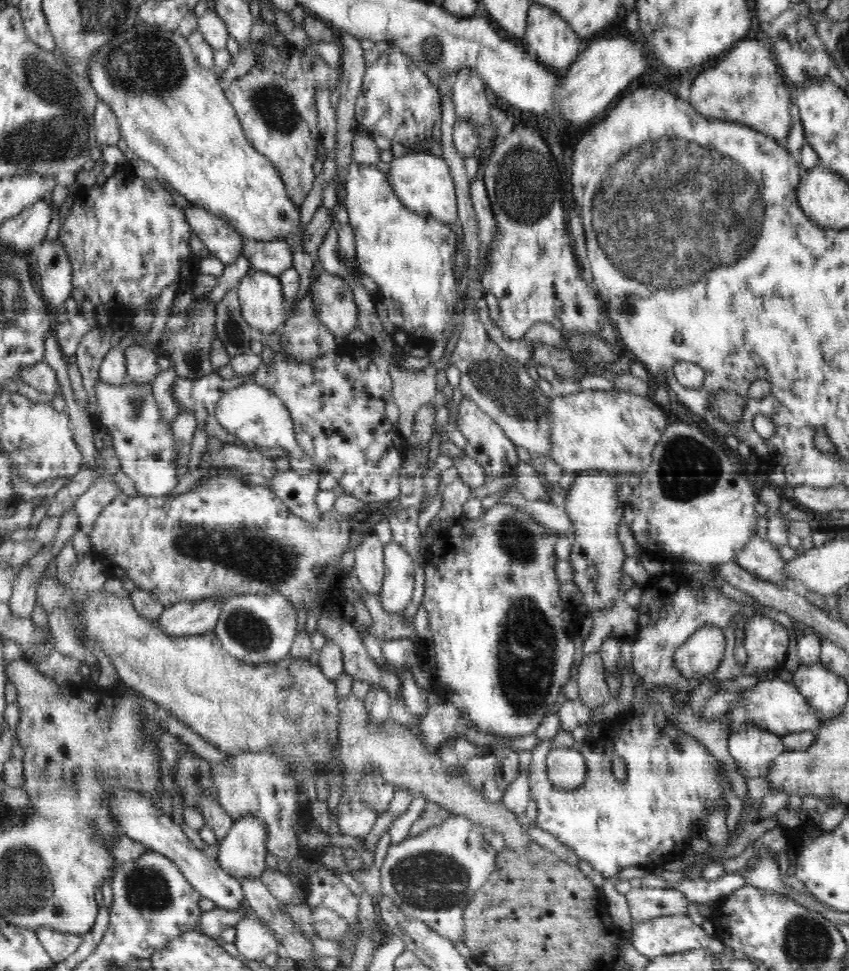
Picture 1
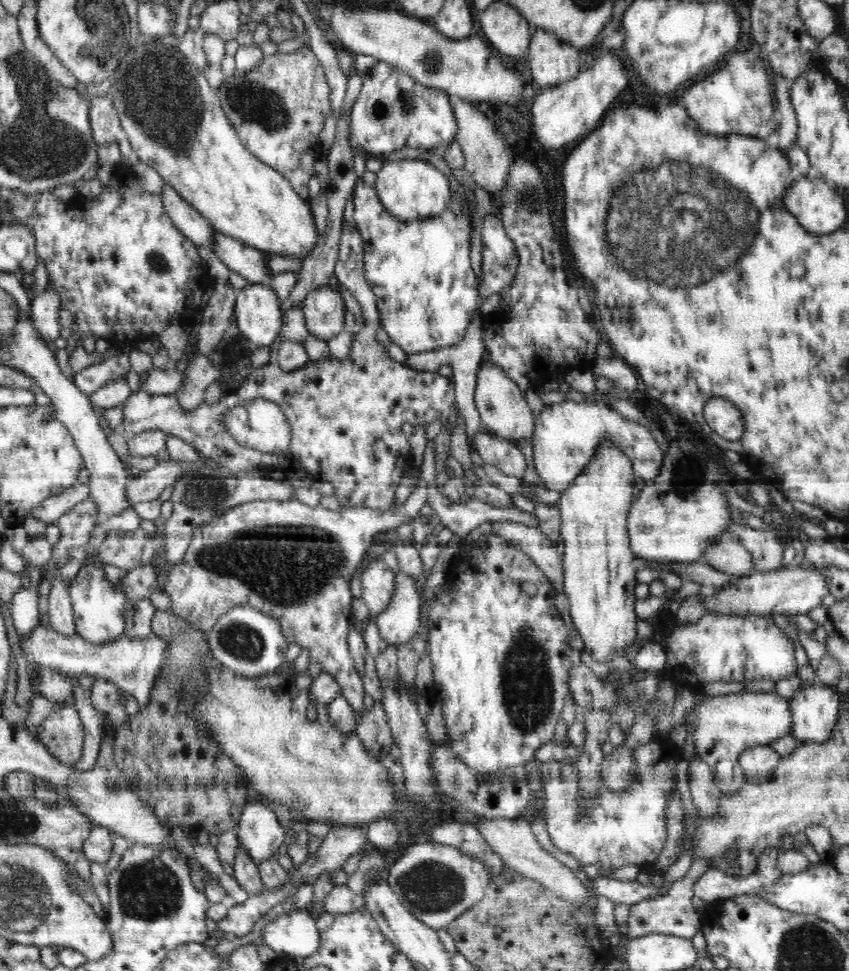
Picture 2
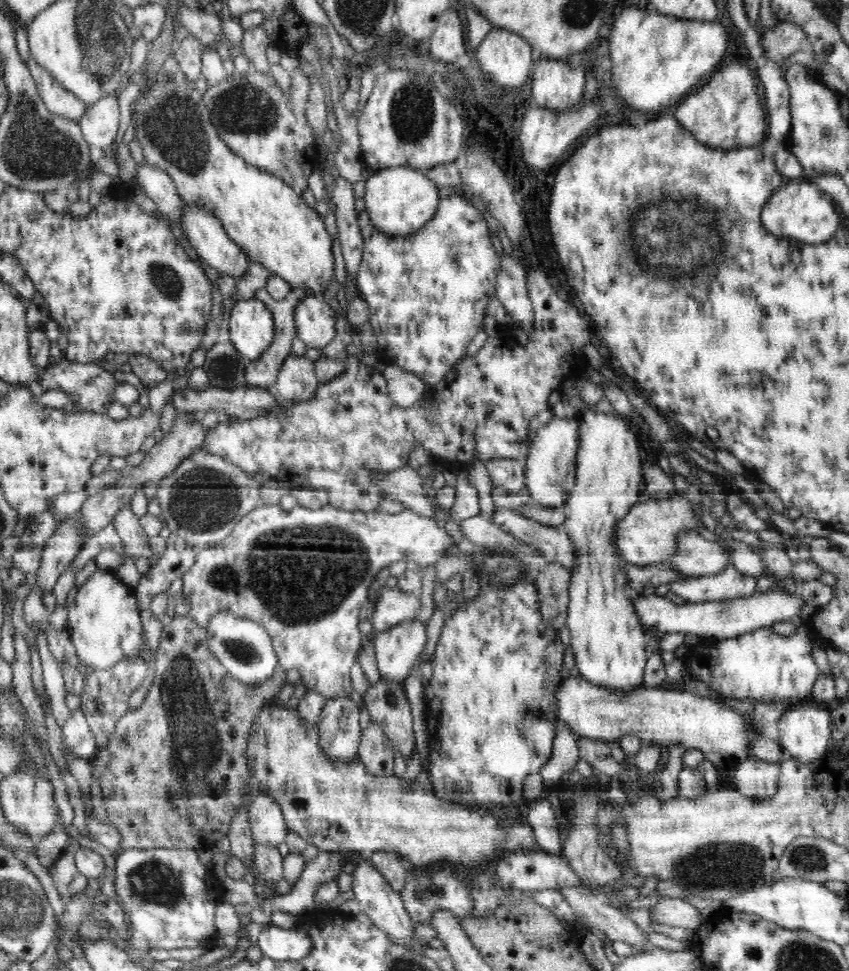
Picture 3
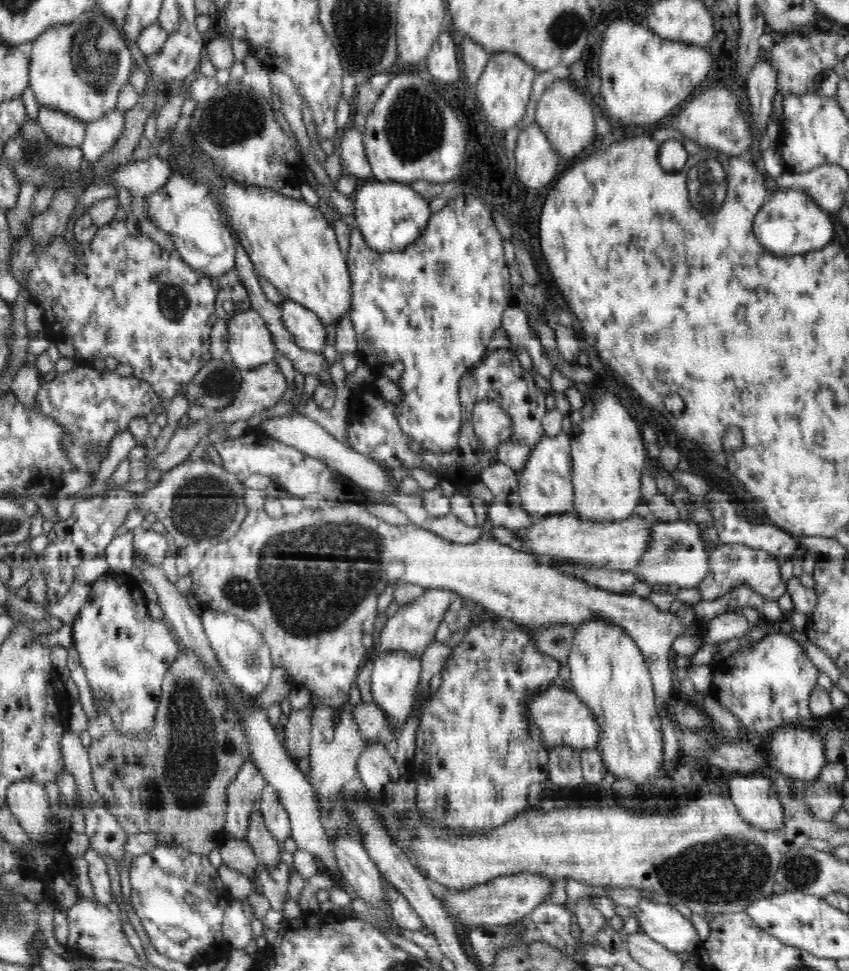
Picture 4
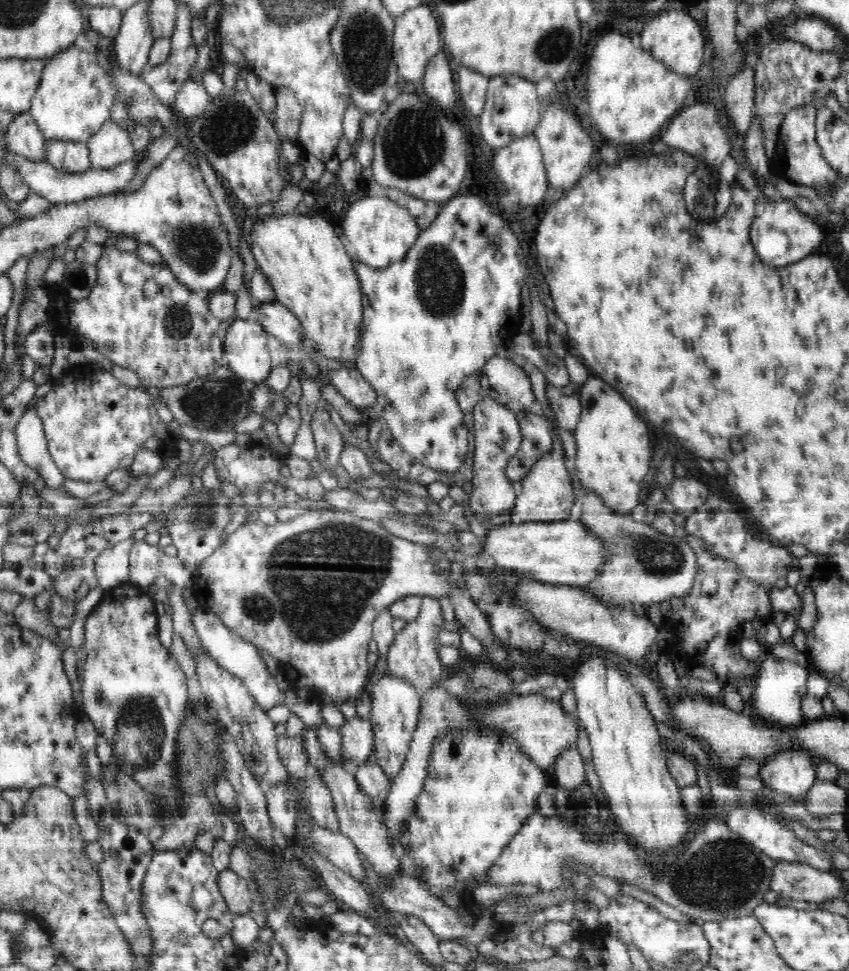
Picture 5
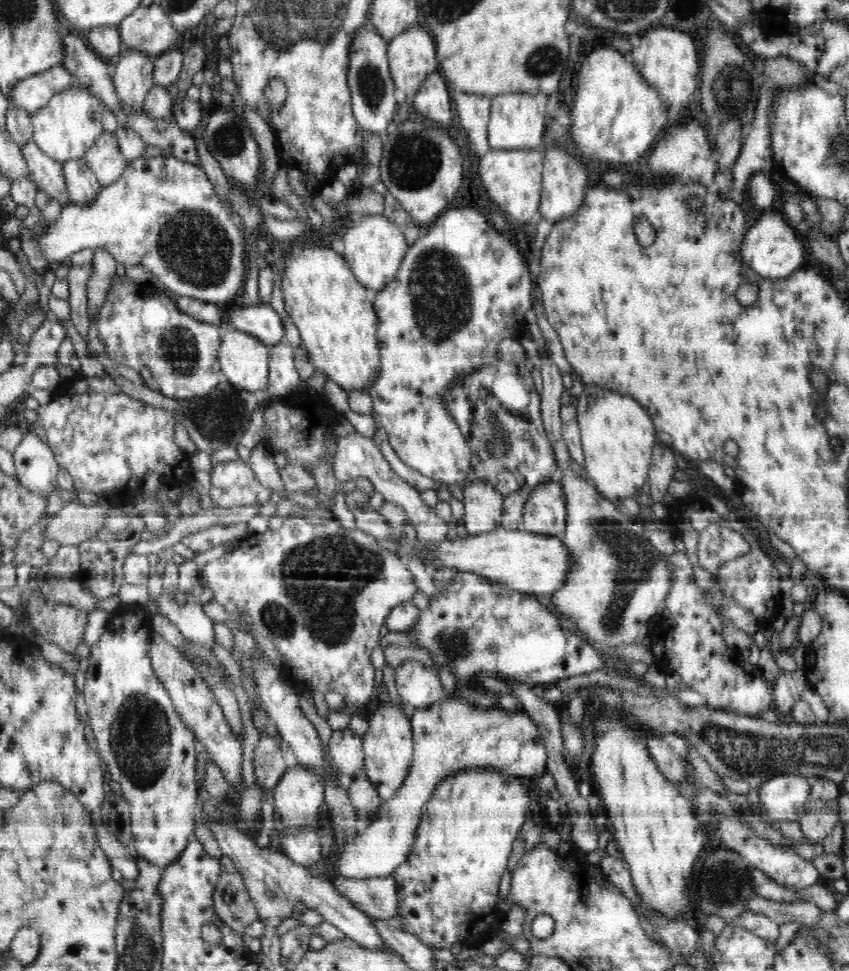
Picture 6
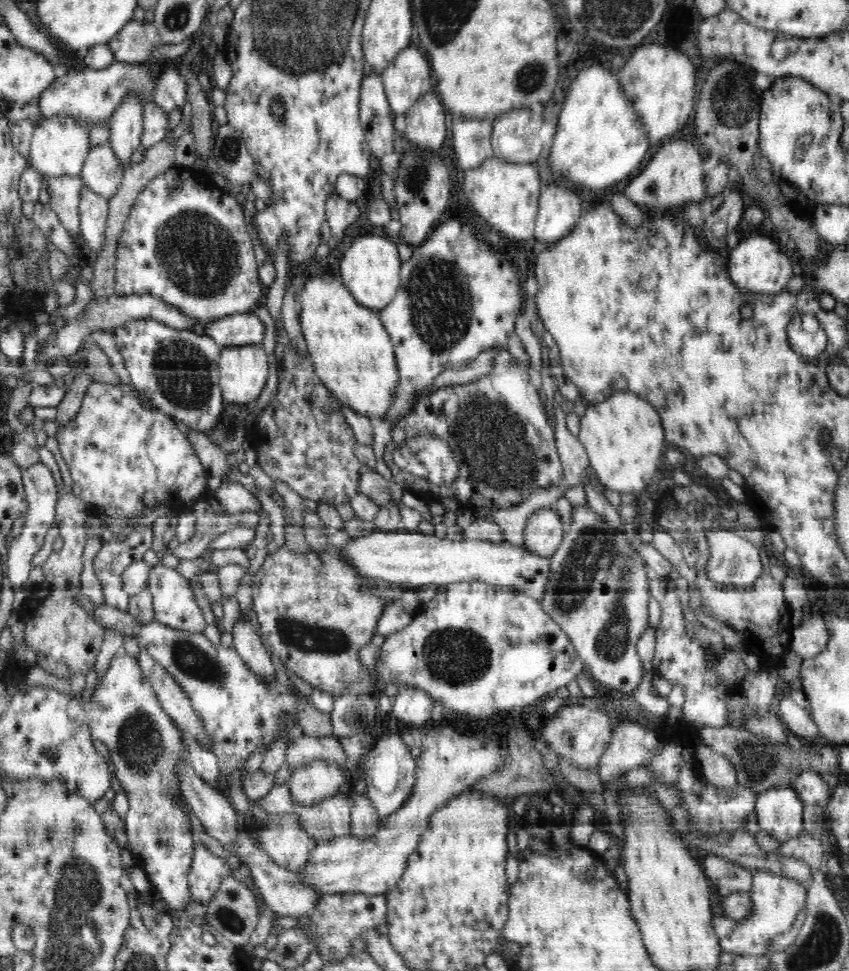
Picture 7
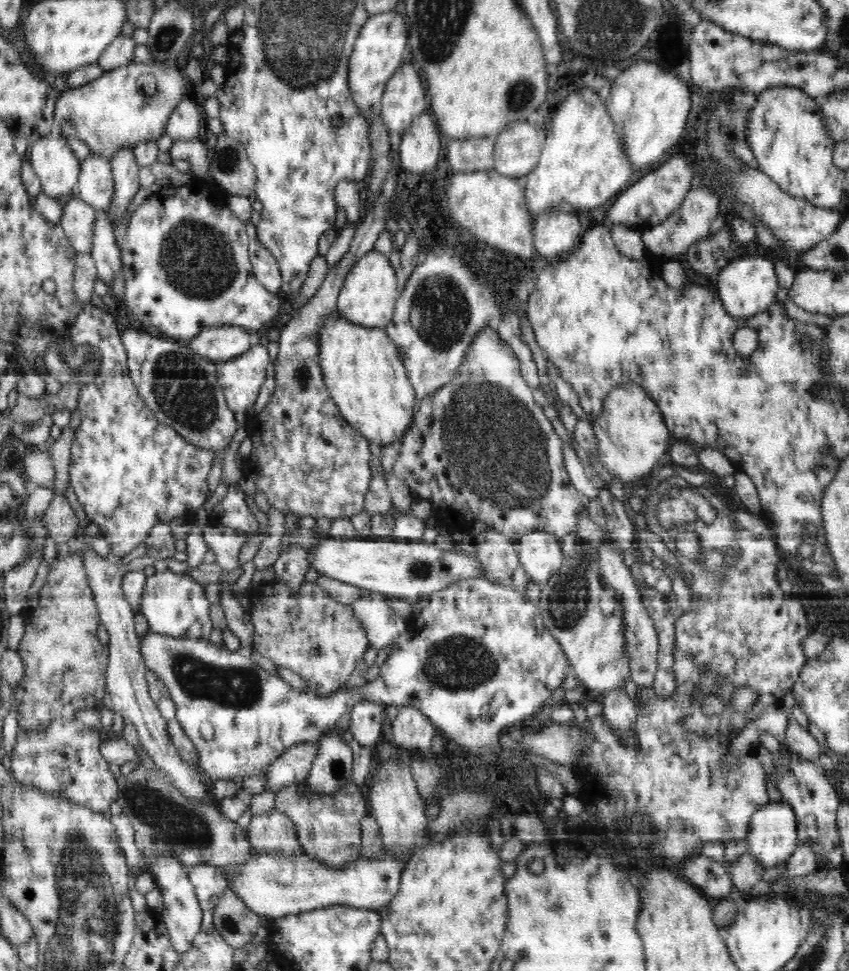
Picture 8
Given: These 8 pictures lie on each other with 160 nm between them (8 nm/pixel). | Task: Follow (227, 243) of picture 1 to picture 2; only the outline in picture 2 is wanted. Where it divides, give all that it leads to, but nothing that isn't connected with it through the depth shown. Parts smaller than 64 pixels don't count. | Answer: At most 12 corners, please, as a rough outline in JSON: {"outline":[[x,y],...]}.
{"outline":[[171,186],[160,194],[167,216],[197,246],[216,231]]}

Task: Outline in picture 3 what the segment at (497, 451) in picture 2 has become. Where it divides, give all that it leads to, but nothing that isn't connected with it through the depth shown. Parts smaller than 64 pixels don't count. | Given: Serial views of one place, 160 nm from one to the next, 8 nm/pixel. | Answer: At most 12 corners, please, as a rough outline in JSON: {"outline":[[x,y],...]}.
{"outline":[[490,459],[494,487],[518,494],[526,486],[526,460]]}

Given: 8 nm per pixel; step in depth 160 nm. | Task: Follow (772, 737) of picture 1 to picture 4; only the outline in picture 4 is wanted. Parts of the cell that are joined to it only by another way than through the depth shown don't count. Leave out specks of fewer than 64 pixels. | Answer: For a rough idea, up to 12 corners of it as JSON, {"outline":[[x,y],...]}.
{"outline":[[728,775],[729,796],[746,823],[764,832],[784,822],[775,781]]}

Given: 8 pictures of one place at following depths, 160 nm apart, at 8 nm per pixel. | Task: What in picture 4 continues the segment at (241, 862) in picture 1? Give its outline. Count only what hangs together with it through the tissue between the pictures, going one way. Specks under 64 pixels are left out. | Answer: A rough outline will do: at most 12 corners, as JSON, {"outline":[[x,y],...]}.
{"outline":[[272,785],[262,788],[258,809],[276,840],[291,836],[289,814]]}

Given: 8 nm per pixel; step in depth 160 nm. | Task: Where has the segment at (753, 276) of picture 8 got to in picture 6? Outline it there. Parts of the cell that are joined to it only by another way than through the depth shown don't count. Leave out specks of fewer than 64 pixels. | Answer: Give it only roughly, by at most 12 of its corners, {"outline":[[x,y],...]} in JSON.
{"outline":[[761,213],[740,255],[776,282],[803,267],[804,239],[784,213]]}

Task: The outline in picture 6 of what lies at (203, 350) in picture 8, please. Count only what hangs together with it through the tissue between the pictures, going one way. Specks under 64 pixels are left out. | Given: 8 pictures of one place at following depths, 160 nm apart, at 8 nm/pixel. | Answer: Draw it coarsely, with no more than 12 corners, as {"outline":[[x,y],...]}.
{"outline":[[247,303],[229,326],[269,346],[286,341],[272,305]]}

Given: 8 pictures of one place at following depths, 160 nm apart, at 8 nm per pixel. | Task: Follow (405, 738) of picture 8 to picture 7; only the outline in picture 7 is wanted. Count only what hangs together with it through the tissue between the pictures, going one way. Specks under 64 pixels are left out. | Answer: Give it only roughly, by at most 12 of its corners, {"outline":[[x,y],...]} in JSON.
{"outline":[[418,688],[399,689],[392,716],[400,726],[431,724],[434,699]]}

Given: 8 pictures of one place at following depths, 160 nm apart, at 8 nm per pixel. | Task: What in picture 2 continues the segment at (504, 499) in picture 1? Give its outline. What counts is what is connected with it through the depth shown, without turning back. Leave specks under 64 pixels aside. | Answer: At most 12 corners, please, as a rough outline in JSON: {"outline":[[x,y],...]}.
{"outline":[[432,486],[427,500],[442,524],[461,539],[483,522],[538,527],[538,517],[515,505],[470,499],[454,504]]}

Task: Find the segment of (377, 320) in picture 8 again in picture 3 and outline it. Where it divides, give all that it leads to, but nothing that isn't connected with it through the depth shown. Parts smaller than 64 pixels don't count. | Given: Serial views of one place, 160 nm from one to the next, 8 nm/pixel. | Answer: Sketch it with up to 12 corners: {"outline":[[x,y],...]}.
{"outline":[[412,167],[369,172],[365,208],[406,237],[439,211],[443,191]]}

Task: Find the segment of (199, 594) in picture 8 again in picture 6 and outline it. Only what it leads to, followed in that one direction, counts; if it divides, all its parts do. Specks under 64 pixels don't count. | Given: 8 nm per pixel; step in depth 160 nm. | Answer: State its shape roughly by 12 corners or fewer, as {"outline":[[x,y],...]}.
{"outline":[[157,601],[185,640],[214,650],[215,622],[197,602]]}

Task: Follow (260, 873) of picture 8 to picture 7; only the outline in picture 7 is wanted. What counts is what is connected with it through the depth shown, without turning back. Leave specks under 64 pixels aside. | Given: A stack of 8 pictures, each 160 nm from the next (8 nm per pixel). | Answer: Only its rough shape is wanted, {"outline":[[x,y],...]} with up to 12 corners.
{"outline":[[423,729],[412,794],[376,834],[317,843],[300,868],[321,896],[386,896],[433,812],[509,749]]}

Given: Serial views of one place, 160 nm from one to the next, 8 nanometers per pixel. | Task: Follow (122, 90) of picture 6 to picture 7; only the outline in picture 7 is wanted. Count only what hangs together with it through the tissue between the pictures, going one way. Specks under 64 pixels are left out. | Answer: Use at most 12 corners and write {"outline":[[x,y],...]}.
{"outline":[[128,93],[109,118],[123,169],[141,144],[143,104]]}

